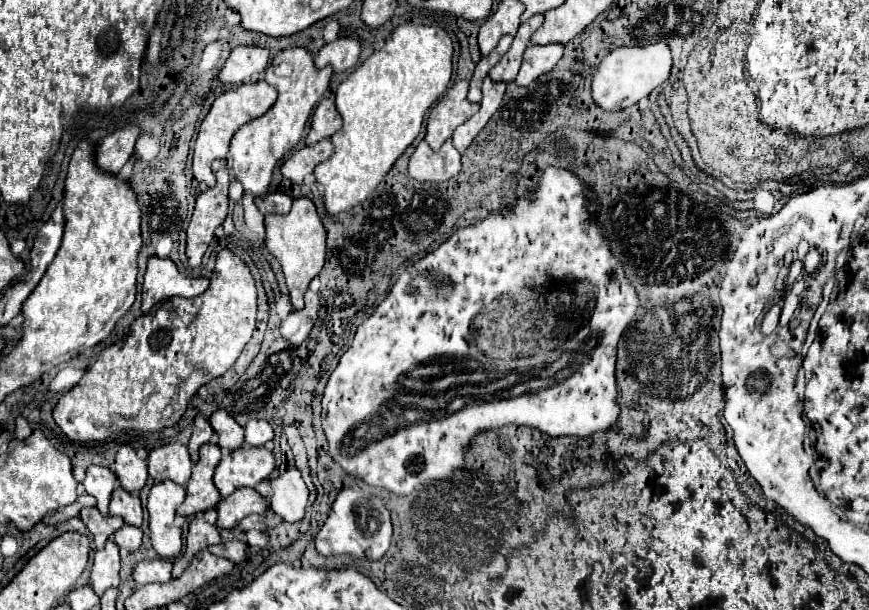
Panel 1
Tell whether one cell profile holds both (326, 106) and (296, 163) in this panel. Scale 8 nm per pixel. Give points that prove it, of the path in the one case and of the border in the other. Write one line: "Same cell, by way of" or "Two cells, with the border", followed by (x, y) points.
Two cells, with the border (306, 145), (312, 146), (316, 143), (319, 143), (320, 141), (323, 141), (324, 139), (331, 138)

